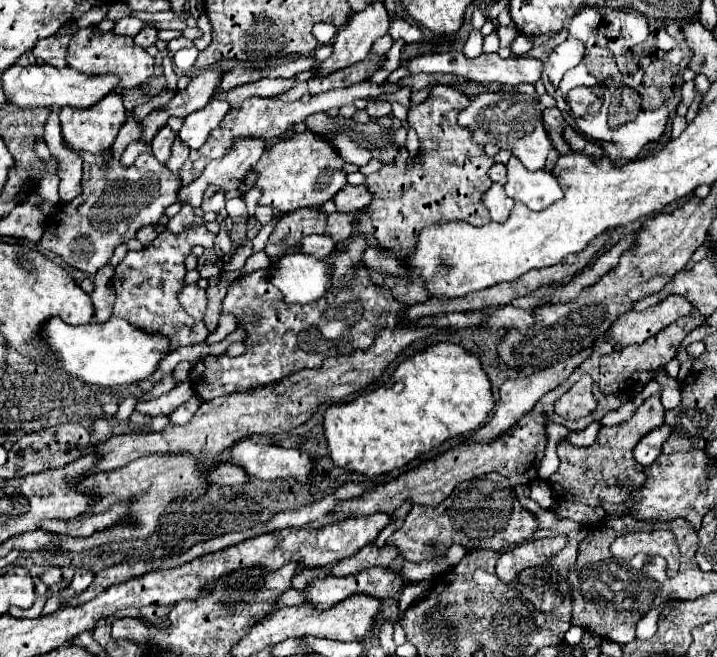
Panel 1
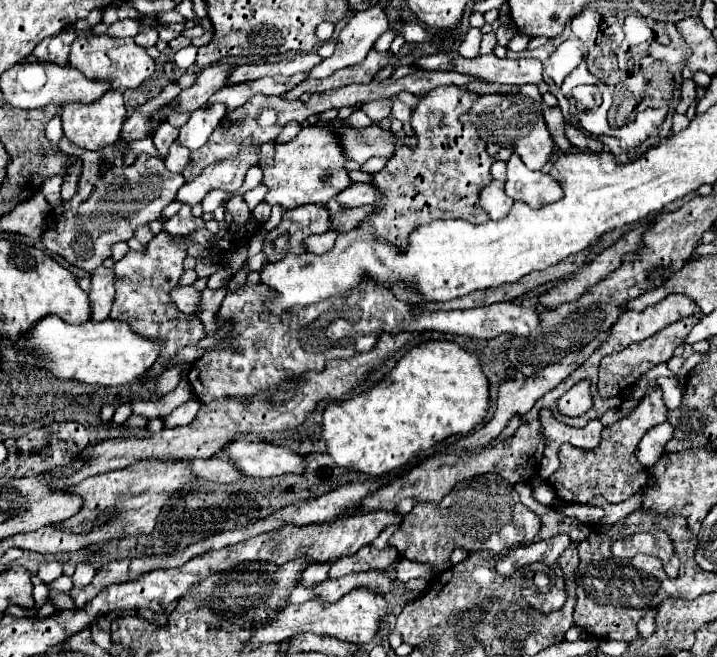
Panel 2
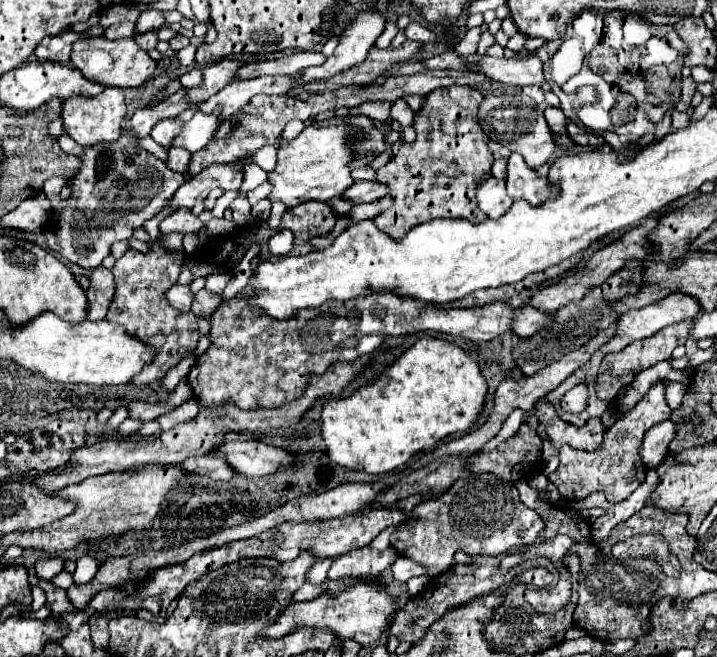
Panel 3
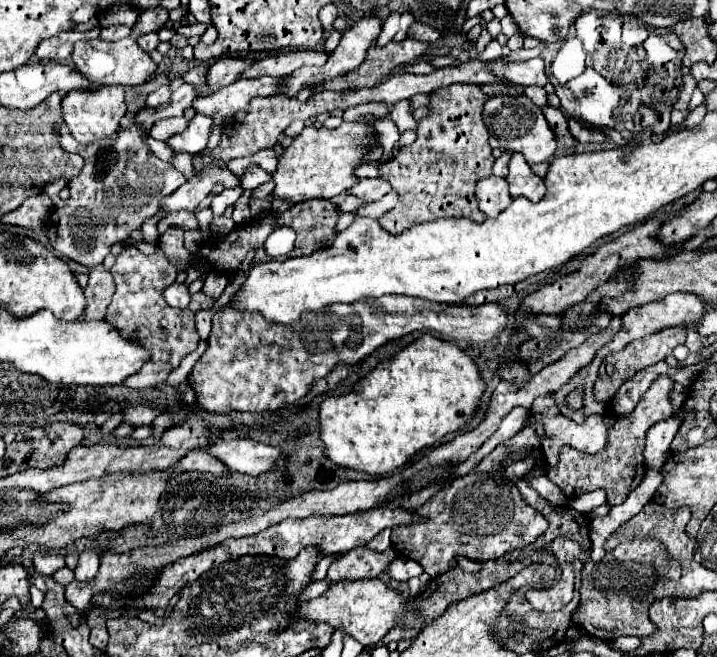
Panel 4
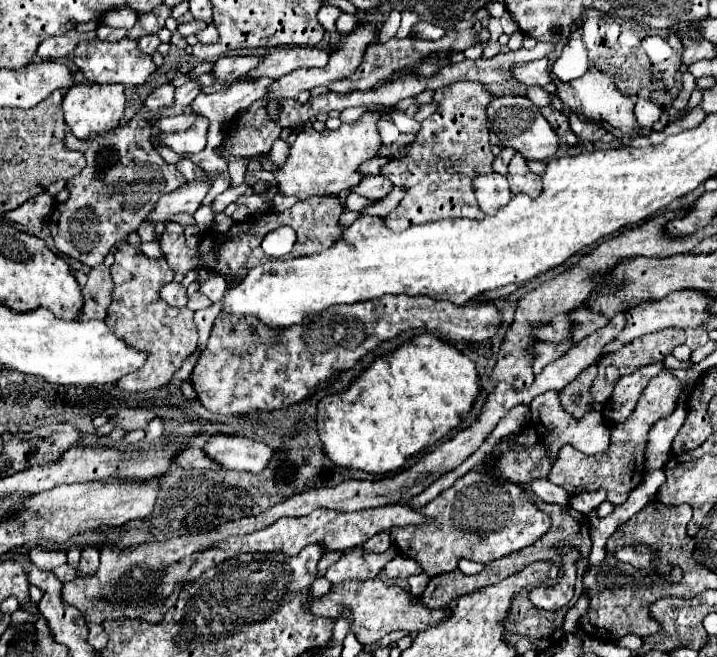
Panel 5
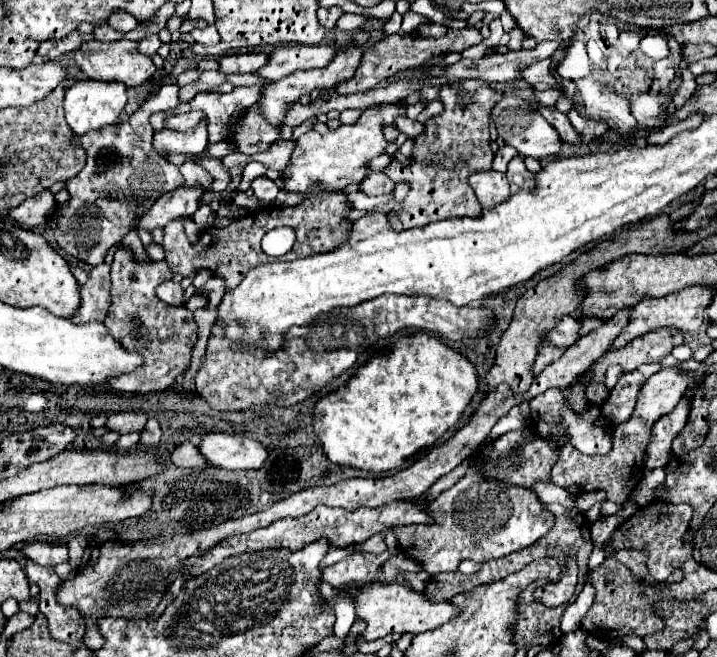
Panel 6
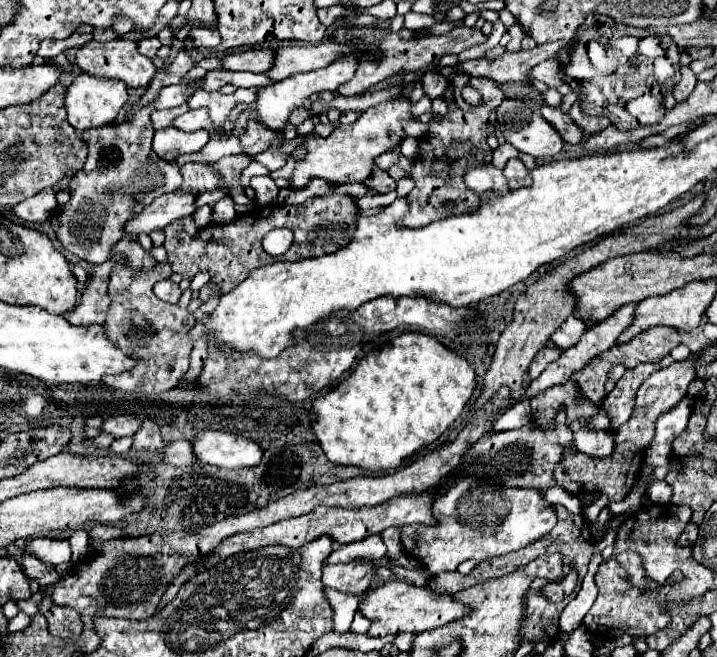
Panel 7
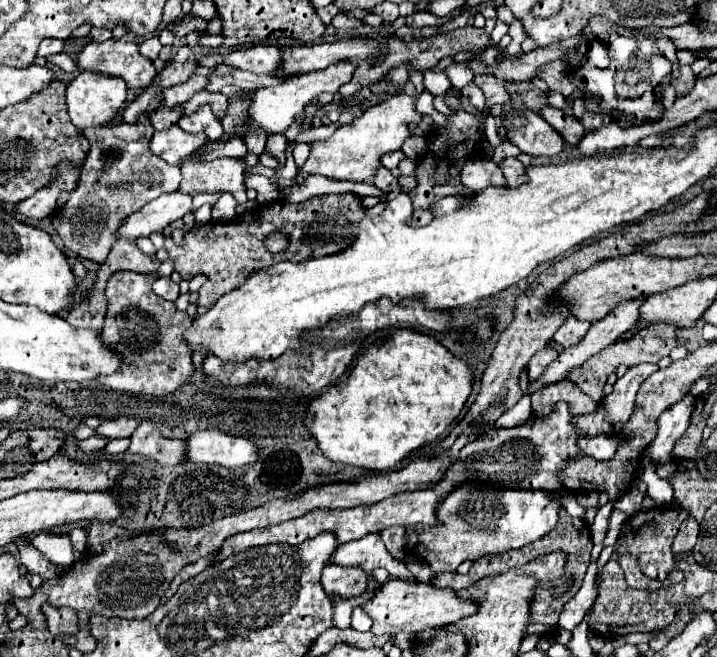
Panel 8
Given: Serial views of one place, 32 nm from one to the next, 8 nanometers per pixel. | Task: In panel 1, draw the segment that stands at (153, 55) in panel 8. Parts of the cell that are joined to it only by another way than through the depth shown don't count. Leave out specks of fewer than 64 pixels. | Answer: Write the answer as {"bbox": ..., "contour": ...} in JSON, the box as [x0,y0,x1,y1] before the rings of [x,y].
{"bbox":[134,26,158,48],"contour":[[[144,26],[144,28],[138,32],[138,36],[134,38],[134,42],[136,42],[138,46],[142,46],[142,48],[148,48],[148,46],[156,44],[156,40],[158,40],[158,30],[156,30],[154,26]]]}

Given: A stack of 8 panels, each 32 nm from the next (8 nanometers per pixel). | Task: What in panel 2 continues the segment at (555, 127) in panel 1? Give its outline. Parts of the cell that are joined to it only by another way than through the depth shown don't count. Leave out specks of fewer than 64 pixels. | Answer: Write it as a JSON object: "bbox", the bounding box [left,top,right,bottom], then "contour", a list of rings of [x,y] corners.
{"bbox":[544,108,572,152],"contour":[[[546,108],[544,110],[544,120],[546,120],[546,126],[552,134],[552,140],[554,144],[562,150],[562,152],[572,152],[572,144],[568,144],[568,138],[564,134],[564,126],[566,126],[566,118],[562,116],[560,108]]]}

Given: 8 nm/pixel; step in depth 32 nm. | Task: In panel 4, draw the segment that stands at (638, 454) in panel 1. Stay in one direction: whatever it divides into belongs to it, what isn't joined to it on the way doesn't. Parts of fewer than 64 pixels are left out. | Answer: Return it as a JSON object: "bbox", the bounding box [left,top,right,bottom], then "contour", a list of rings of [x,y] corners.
{"bbox":[644,410,680,470],"contour":[[[680,410],[672,414],[668,420],[656,422],[646,436],[646,448],[644,448],[644,464],[646,468],[660,470],[660,464],[668,460],[670,456],[670,444],[680,428]]]}

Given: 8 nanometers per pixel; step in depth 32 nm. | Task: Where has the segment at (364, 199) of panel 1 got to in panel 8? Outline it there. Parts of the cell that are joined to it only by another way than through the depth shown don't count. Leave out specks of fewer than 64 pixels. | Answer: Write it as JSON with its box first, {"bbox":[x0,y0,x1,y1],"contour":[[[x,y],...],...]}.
{"bbox":[374,166,400,192],"contour":[[[384,166],[376,172],[374,184],[376,184],[380,190],[384,190],[384,192],[400,192],[398,178],[392,176],[392,170],[388,170],[388,168],[384,168]]]}

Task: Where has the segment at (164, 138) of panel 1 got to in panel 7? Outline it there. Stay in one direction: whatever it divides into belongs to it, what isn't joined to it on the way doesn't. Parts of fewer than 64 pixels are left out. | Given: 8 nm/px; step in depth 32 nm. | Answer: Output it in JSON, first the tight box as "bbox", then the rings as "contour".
{"bbox":[172,108,222,138],"contour":[[[200,108],[200,110],[190,110],[186,114],[182,114],[180,118],[176,118],[172,122],[172,126],[186,130],[186,132],[196,132],[198,128],[204,128],[206,132],[210,132],[210,138],[218,138],[222,136],[222,130],[212,122],[212,118],[208,116],[208,108]]]}

